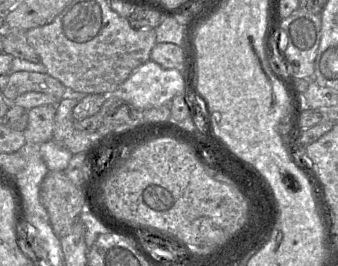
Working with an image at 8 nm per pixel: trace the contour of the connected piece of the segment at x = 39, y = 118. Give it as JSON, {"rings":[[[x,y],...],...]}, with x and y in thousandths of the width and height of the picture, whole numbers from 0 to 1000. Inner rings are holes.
{"rings":[[[121,395],[83,414],[83,462],[68,492],[80,541],[121,541],[157,511],[163,398]]]}

